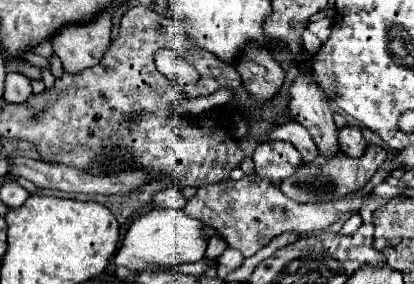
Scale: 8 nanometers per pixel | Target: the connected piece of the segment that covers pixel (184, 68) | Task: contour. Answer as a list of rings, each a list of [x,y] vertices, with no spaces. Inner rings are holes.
[[[162,48],[154,54],[156,60],[156,68],[170,78],[174,84],[194,84],[198,80],[198,72],[194,70],[194,66],[190,62],[186,62],[184,58],[178,58],[174,50],[170,48]]]

